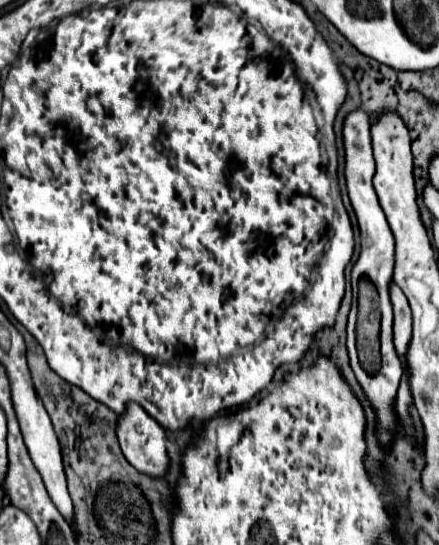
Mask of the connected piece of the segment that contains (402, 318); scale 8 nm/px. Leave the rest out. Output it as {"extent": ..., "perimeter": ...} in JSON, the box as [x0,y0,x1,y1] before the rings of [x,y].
{"extent":[390,283,412,361],"perimeter":[[[390,283],[390,301],[394,309],[394,345],[404,361],[404,349],[408,349],[408,337],[412,337],[412,313],[404,293],[396,283]]]}

